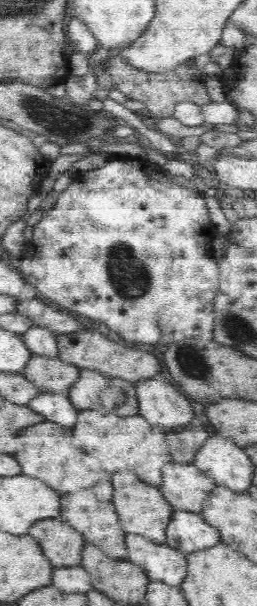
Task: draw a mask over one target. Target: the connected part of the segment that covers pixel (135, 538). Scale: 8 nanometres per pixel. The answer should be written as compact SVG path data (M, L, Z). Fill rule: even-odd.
M135 533L125 535L125 544L126 559L139 565L147 573L150 582L164 582L178 588L184 581L187 574L187 554Z

